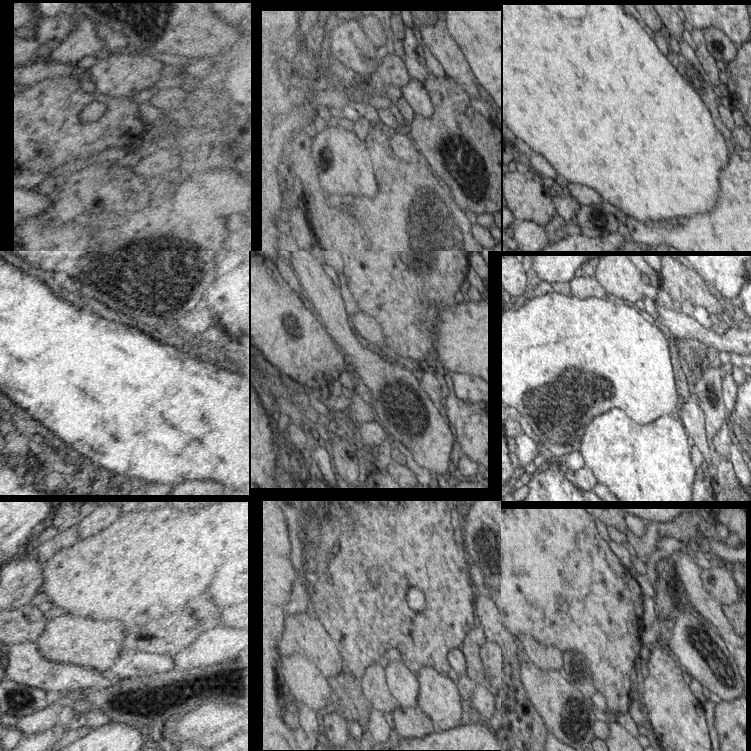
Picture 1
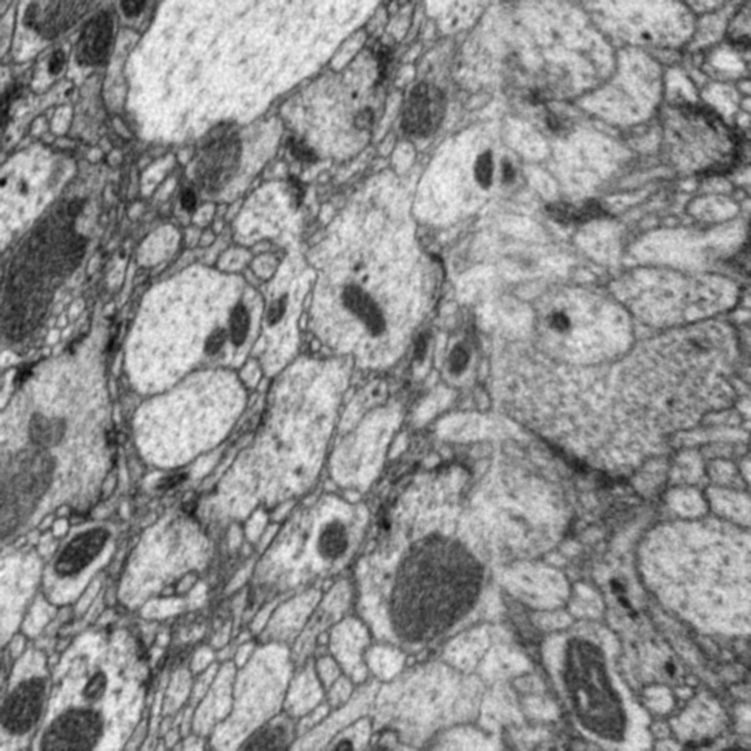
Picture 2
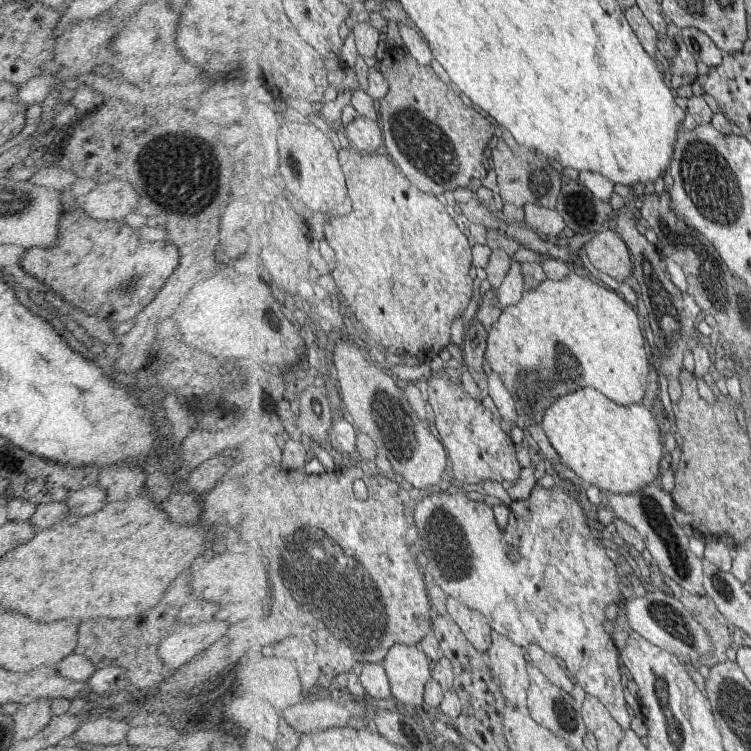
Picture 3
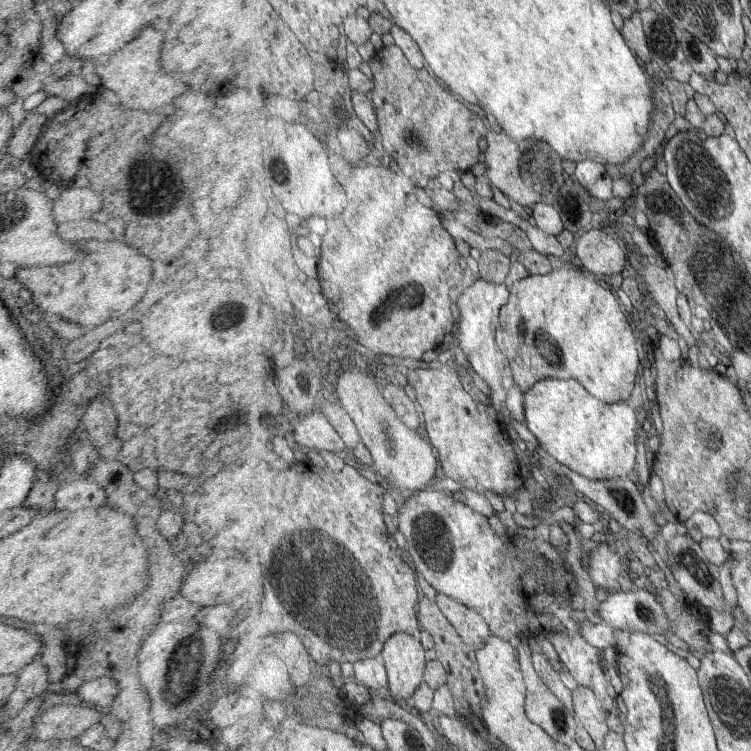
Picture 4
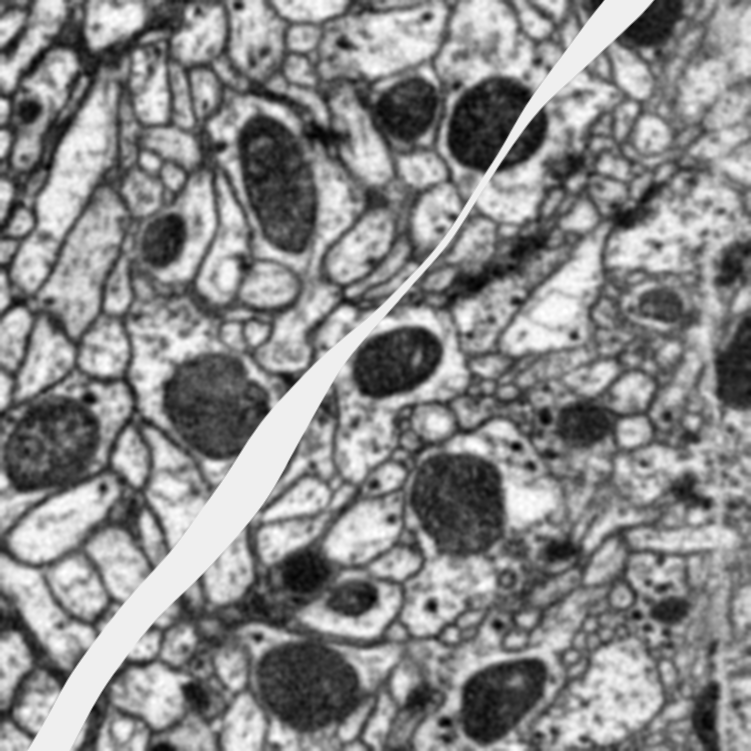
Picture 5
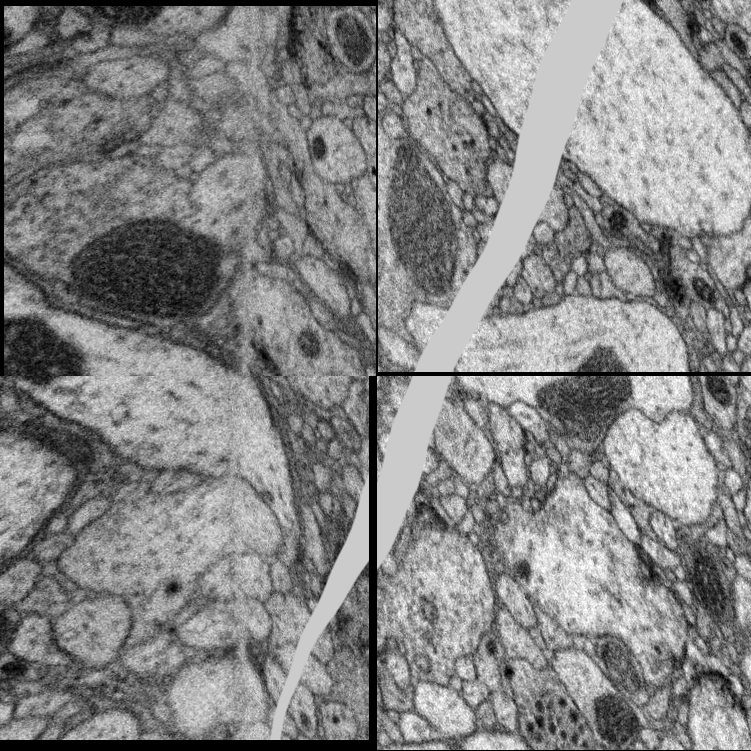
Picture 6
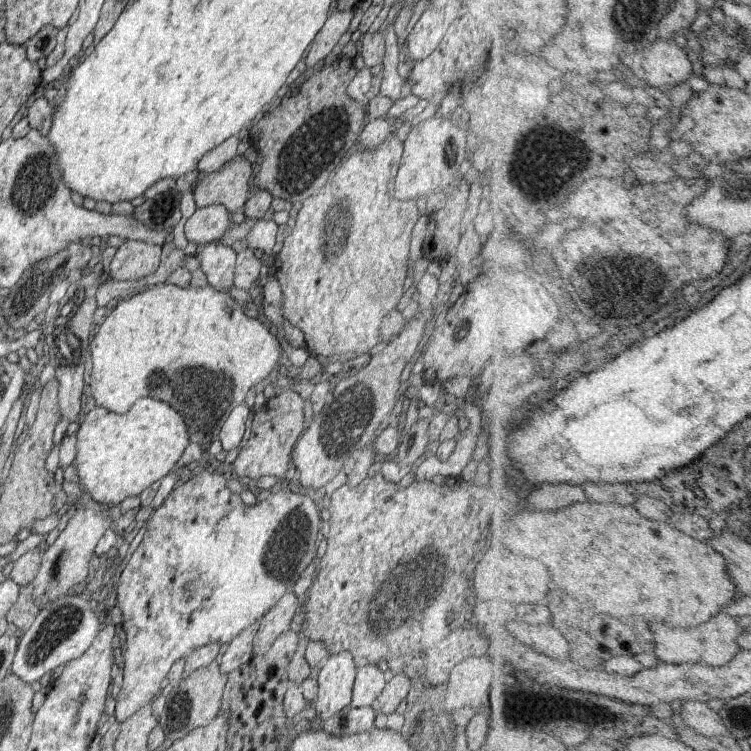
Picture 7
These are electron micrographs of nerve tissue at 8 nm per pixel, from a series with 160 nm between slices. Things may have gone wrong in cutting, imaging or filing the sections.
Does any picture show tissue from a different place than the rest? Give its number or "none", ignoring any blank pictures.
5

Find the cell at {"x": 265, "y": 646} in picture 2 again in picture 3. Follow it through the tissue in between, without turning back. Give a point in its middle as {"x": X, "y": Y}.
{"x": 543, "y": 750}

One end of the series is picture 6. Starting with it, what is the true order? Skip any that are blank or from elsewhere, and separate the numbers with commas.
6, 1, 7, 3, 4, 2

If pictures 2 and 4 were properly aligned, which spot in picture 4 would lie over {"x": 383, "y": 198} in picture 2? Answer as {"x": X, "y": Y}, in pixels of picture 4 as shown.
{"x": 367, "y": 198}

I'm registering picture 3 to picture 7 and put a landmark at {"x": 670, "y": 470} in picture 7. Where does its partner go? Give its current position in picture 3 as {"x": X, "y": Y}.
{"x": 80, "y": 470}

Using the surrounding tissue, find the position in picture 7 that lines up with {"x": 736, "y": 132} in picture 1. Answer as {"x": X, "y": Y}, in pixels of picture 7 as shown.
{"x": 16, "y": 127}

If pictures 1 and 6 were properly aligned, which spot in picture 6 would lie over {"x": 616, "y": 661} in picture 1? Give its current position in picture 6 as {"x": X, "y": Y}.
{"x": 651, "y": 664}

